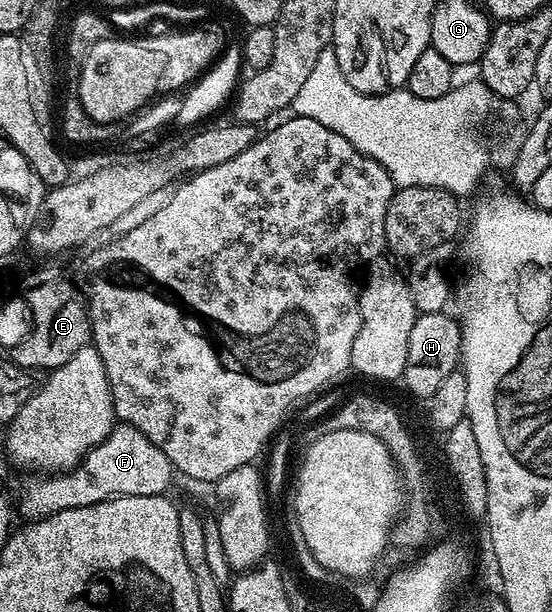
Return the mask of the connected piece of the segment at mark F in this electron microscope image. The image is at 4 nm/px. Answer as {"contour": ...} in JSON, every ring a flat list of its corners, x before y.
{"contour":[[118,424,103,442,96,444,82,457,73,470,27,478,30,479,23,484,18,498,16,494,16,510,26,517,27,523,31,523,61,510,91,506,109,498,165,495,170,481,176,478,176,471,168,456,164,456,164,452,160,452,160,448,156,448,156,444,152,444,144,432,136,432,136,428]]}

